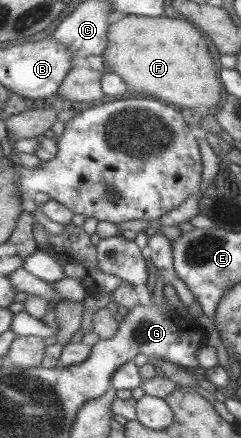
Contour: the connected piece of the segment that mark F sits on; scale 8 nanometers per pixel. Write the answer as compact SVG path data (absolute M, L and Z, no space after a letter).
M123 16L120 21L114 22L108 28L109 44L102 57L109 71L117 73L127 83L129 95L139 93L147 97L157 97L175 107L196 108L202 112L210 112L220 103L224 84L221 75L218 75L214 67L214 57L208 49L206 36L196 24L184 17Z

